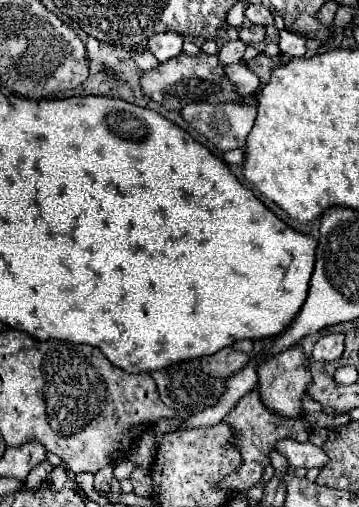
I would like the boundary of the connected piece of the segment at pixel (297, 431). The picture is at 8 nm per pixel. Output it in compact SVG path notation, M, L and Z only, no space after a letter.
M254 389L250 393L246 393L238 403L236 407L224 417L226 423L232 425L234 433L236 433L236 445L240 447L242 451L242 467L238 471L234 471L232 475L228 475L228 479L224 479L224 483L220 483L220 487L228 487L228 489L236 489L236 491L248 491L252 485L256 485L260 479L262 479L262 471L264 467L270 463L270 451L274 449L276 441L278 439L286 439L286 437L292 437L292 439L298 439L298 441L308 441L308 435L312 431L308 419L304 413L296 415L296 417L284 417L284 415L278 415L274 411L270 411L262 399L260 399L260 393Z

